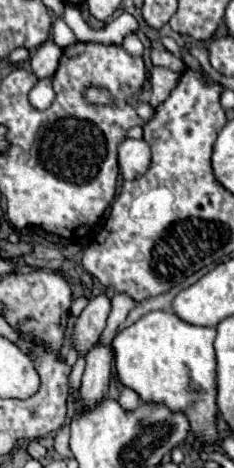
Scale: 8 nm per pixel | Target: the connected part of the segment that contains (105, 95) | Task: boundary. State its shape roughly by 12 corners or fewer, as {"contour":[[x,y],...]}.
{"contour":[[90,87],[84,97],[94,105],[110,105],[106,89]]}

